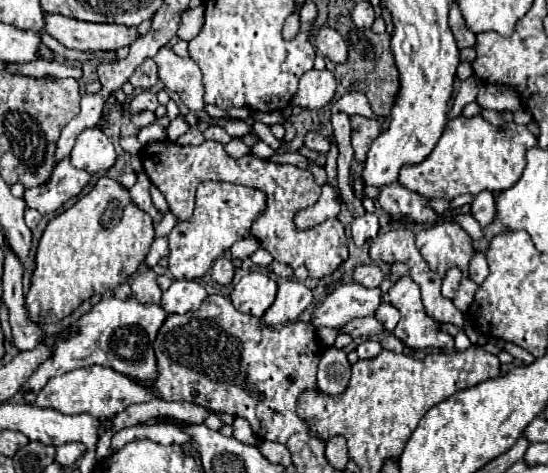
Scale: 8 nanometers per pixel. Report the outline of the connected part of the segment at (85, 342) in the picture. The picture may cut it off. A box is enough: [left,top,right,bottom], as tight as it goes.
[23,297,167,391]

